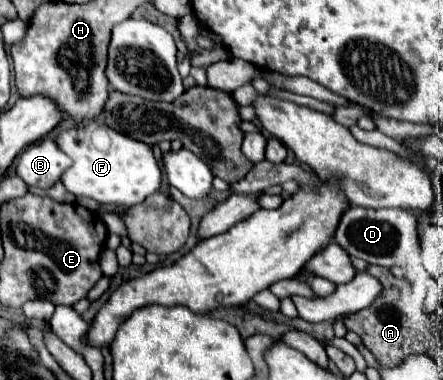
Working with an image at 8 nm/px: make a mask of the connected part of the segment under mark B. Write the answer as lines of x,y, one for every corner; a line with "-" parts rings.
44,138
24,148
16,158
16,176
20,176
28,186
50,188
60,180
68,164
68,156
64,156
56,142
52,138

